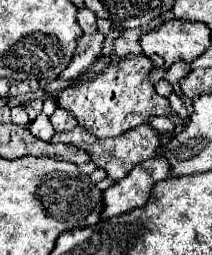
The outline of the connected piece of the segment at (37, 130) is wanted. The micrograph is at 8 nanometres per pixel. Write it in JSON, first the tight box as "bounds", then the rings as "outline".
{"bounds":[29,113,55,141],"outline":[[[39,113],[37,119],[29,125],[29,129],[31,129],[31,133],[35,137],[39,137],[43,141],[51,141],[51,137],[55,135],[55,129],[51,127],[51,121],[49,121],[49,117],[45,113]]]}

